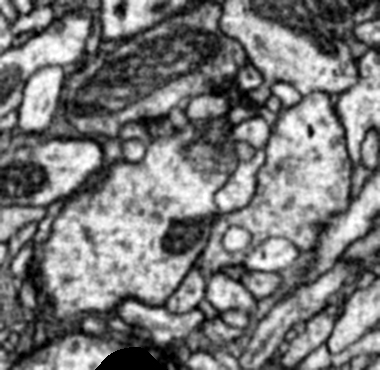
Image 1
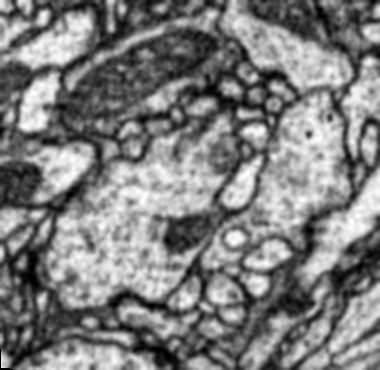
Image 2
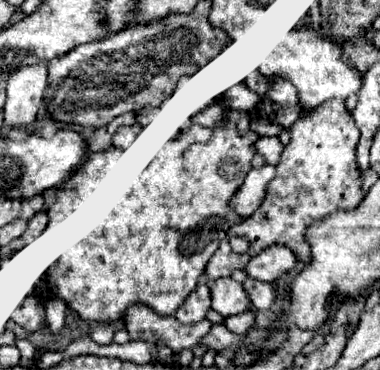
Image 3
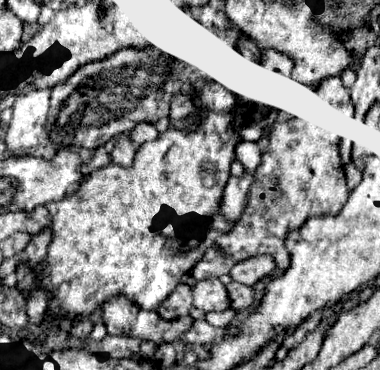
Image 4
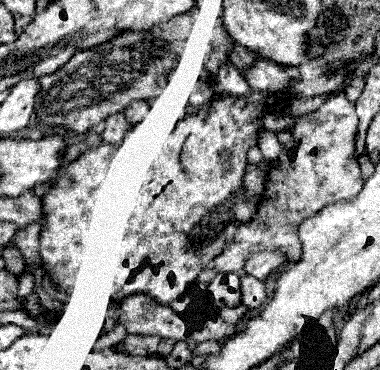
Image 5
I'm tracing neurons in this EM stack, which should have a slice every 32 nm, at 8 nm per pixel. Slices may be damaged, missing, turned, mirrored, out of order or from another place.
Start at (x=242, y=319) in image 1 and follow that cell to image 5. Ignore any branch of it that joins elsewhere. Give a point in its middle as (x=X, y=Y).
(x=231, y=316)

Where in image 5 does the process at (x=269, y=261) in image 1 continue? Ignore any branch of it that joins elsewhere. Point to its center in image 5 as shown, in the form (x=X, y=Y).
(x=261, y=266)

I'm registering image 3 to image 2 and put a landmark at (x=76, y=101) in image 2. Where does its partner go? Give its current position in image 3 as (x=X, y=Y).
(x=66, y=91)

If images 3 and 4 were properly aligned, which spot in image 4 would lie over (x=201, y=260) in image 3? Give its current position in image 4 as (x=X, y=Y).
(x=186, y=262)

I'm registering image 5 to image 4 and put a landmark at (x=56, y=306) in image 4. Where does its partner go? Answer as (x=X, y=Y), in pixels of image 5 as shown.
(x=45, y=289)

